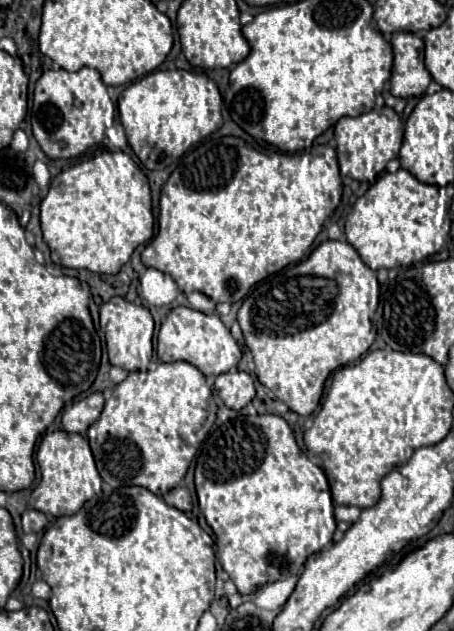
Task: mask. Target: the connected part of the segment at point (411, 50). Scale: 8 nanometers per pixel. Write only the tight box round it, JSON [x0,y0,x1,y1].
[390,31,432,97]

